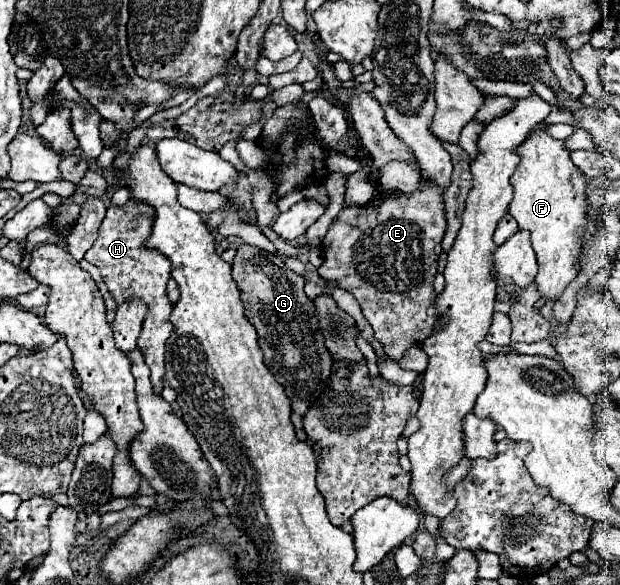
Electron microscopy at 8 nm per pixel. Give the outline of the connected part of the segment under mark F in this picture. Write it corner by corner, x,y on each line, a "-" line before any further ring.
537,126
527,142
517,148
521,162
513,174
515,198
509,212
519,228
531,232
531,244
537,256
539,274
535,286
543,300
557,302
569,282
577,276
577,256
581,250
581,236
589,218
589,204
585,200
587,180
581,170
571,162
569,150
563,140
553,140

